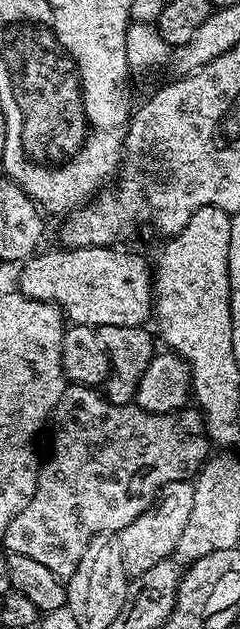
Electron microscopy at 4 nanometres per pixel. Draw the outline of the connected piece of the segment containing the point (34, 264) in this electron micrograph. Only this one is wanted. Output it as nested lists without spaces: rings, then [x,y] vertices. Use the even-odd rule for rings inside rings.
[[[113,246],[109,247],[67,247],[65,249],[57,249],[58,251],[46,251],[43,250],[41,253],[35,254],[33,257],[25,260],[21,264],[22,272],[18,275],[18,283],[16,283],[17,290],[21,291],[22,294],[26,295],[30,299],[39,299],[45,303],[57,303],[58,307],[61,308],[63,316],[71,324],[78,324],[80,326],[90,326],[95,329],[103,327],[104,325],[116,325],[117,327],[141,327],[151,318],[154,305],[154,273],[151,264],[146,264],[146,259],[142,255],[133,255],[130,251],[114,251]]]

